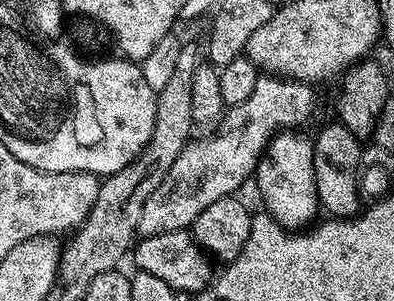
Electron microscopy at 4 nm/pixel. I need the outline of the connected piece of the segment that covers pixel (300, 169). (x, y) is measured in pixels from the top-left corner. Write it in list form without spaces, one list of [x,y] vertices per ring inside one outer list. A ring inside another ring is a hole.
[[[294,129],[277,132],[260,157],[258,168],[252,176],[253,182],[258,182],[258,195],[266,206],[263,207],[265,214],[271,215],[287,231],[309,228],[320,215],[316,173],[312,169],[314,140],[309,134],[298,134],[302,133]]]

